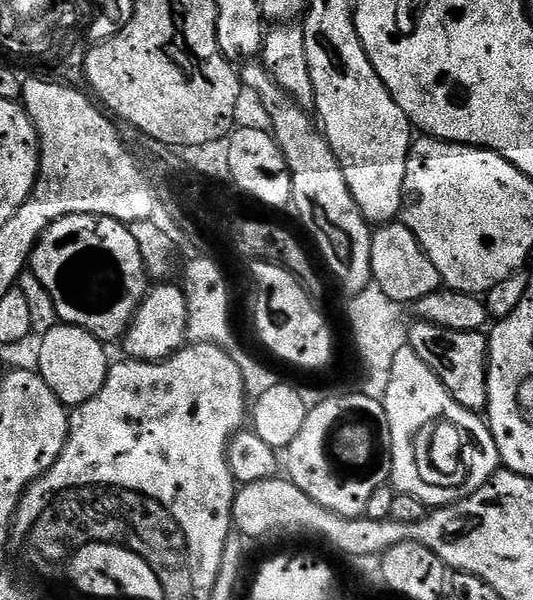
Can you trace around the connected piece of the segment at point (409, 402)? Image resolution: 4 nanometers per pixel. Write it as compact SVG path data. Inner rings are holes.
M410 345L397 349L391 362L387 386L381 395L381 402L387 414L387 431L391 434L389 479L396 492L413 492L422 503L428 505L447 503L446 492L442 492L435 483L425 481L422 477L410 481L406 475L403 475L407 465L415 460L415 451L465 451L465 460L473 459L476 462L474 470L478 487L486 479L491 478L500 466L499 450L495 448L495 442L486 422L476 412L467 411L453 401L449 389L441 385L433 369L429 369L429 365L425 365L425 361L417 357L417 353ZM483 443L487 443L487 451L483 451Z

